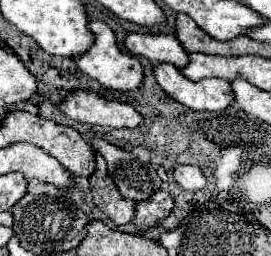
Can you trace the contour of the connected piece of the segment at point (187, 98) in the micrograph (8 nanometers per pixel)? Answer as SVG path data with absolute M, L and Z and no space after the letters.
M174 64L156 66L154 76L166 94L170 94L174 100L192 110L220 112L226 110L234 100L234 92L228 80L210 78L192 82L186 76L182 76Z

